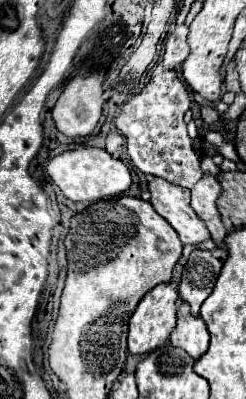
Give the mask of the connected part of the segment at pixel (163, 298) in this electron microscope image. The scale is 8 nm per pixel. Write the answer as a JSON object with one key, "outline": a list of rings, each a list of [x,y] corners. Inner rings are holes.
{"outline":[[[162,283],[144,295],[130,319],[130,353],[150,353],[170,339],[170,333],[176,327],[176,301],[178,291],[170,283]]]}

